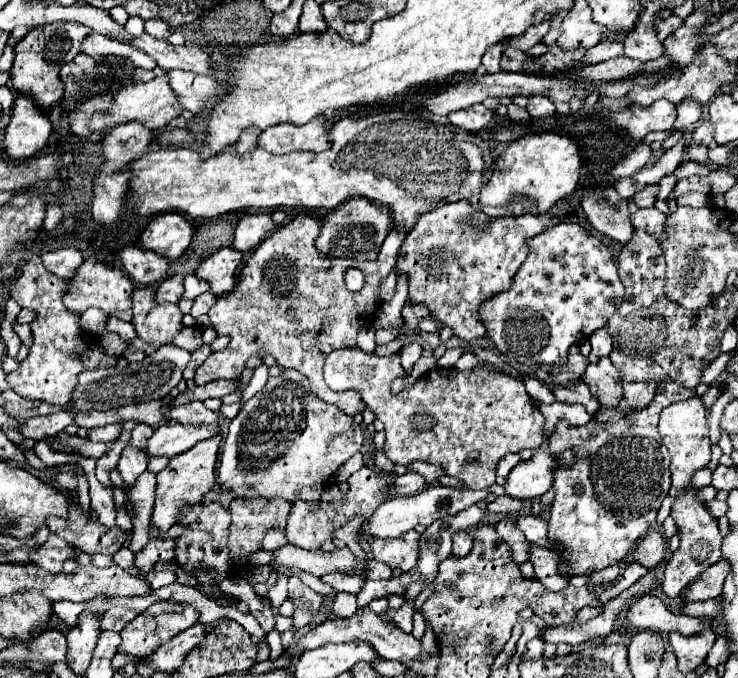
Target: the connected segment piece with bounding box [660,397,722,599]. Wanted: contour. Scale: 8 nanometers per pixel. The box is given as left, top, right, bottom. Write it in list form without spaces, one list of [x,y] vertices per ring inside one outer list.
[[[692,397],[682,403],[672,403],[664,407],[660,413],[660,435],[662,441],[672,457],[670,471],[672,471],[672,519],[678,525],[680,547],[674,551],[670,561],[664,569],[662,591],[666,597],[682,597],[686,585],[696,581],[710,565],[720,561],[722,557],[722,535],[718,531],[716,519],[708,513],[706,505],[696,499],[696,489],[692,487],[692,475],[698,469],[704,469],[710,463],[710,439],[708,439],[708,425],[706,425],[706,411],[700,397]]]

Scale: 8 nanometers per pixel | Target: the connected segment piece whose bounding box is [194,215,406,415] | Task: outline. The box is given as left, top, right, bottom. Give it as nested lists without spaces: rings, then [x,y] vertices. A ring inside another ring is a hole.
[[[300,215],[278,227],[266,241],[258,245],[258,249],[254,249],[240,271],[234,291],[218,297],[216,305],[208,311],[218,335],[228,335],[232,341],[224,351],[212,353],[202,367],[196,369],[196,385],[204,385],[214,379],[238,379],[244,371],[244,363],[252,355],[272,355],[280,367],[294,363],[292,369],[306,373],[312,381],[312,391],[322,401],[340,405],[348,415],[360,411],[362,399],[356,391],[334,393],[328,389],[322,377],[322,365],[330,351],[356,345],[358,331],[372,319],[380,305],[378,285],[396,265],[396,257],[406,233],[392,229],[384,239],[384,245],[390,247],[386,251],[384,247],[380,249],[378,261],[342,261],[324,257],[324,253],[316,253],[314,247],[318,233],[320,221],[310,215]],[[352,267],[360,269],[366,279],[362,291],[358,293],[348,291],[344,285],[344,275]],[[288,309],[296,313],[294,323],[286,319]]]

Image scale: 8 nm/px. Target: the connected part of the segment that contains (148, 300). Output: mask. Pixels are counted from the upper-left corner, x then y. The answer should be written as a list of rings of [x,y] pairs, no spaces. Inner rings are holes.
[[[136,287],[132,301],[132,325],[146,343],[166,345],[184,327],[182,313],[174,303],[156,303],[154,287]]]

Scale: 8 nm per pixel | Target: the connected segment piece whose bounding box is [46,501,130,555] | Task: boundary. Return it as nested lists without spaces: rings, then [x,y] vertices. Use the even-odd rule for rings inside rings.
[[[70,501],[66,519],[48,517],[46,527],[50,529],[50,533],[64,539],[68,545],[88,555],[92,553],[114,555],[124,545],[124,541],[130,537],[130,533],[126,533],[124,529],[116,525],[108,529],[96,517],[86,515],[74,501]]]

